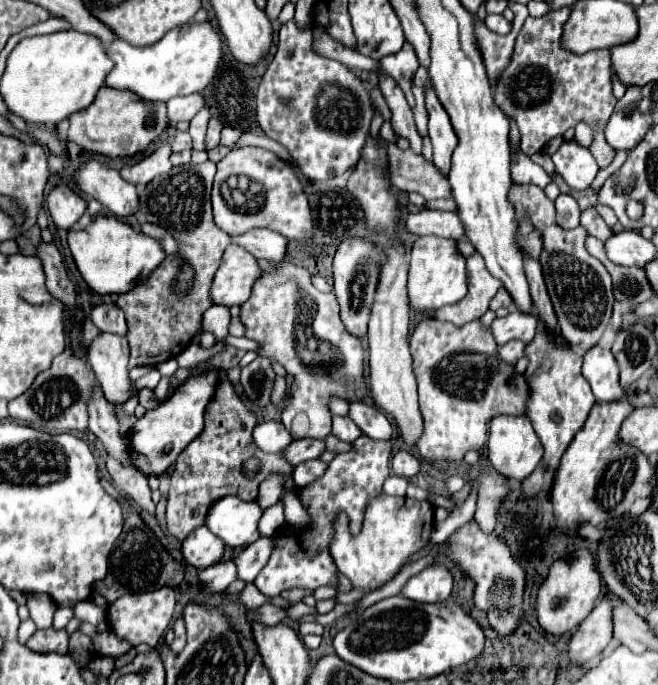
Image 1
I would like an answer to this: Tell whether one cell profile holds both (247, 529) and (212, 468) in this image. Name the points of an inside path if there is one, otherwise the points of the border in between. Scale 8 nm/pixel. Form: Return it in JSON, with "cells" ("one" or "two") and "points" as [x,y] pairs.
{"cells":"two","points":[[205,526],[205,517],[210,504],[213,504],[221,497],[225,497],[225,495],[234,495],[243,501],[256,501]]}

